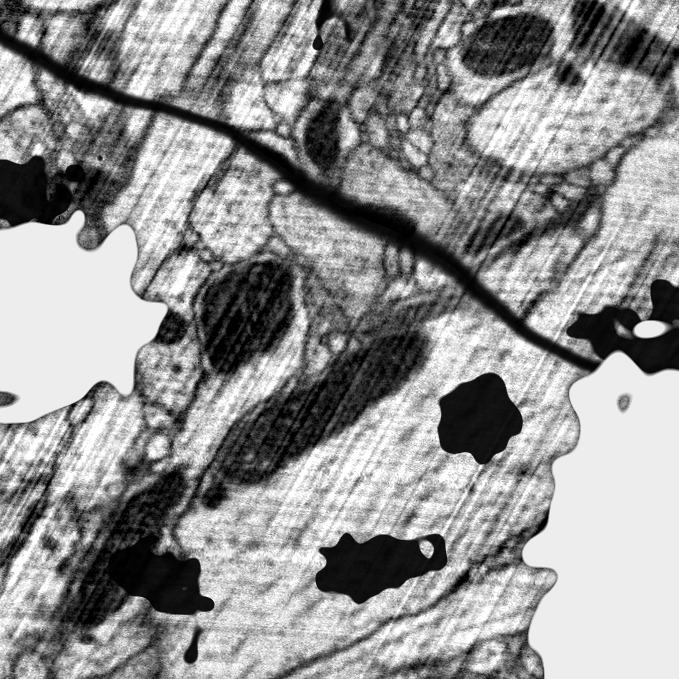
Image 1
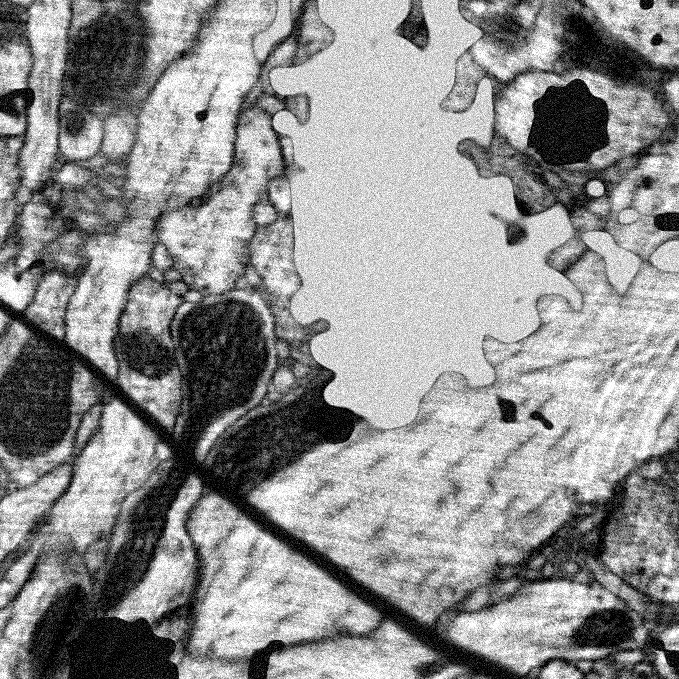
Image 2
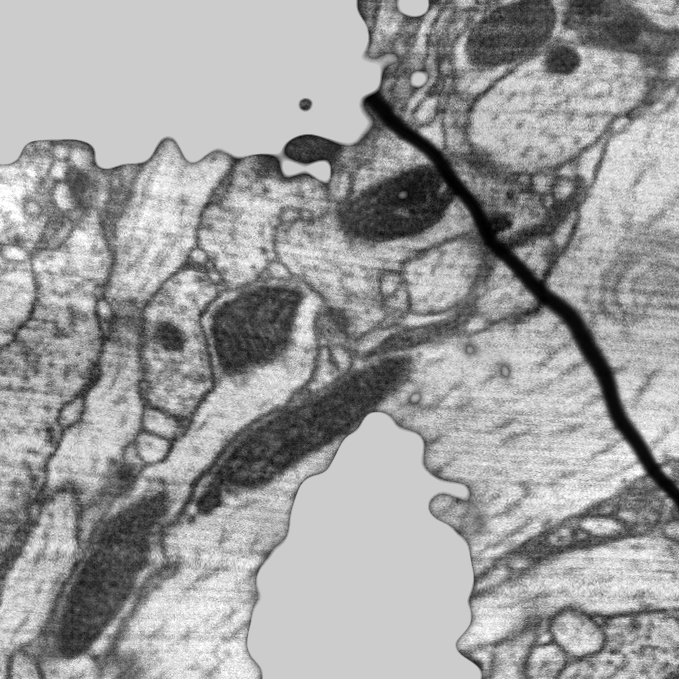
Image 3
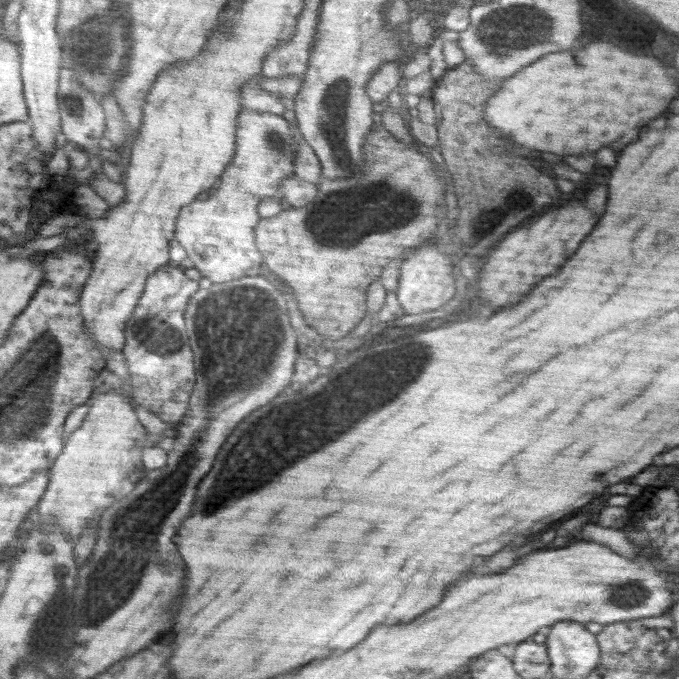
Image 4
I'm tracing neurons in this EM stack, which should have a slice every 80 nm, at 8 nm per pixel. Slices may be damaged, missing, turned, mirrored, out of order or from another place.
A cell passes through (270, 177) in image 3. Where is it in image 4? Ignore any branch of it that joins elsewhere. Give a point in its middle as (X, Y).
(218, 234)

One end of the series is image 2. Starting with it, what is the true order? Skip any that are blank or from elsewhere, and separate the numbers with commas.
2, 4, 1, 3

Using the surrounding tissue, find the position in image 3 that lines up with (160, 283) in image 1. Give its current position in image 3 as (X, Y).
(165, 295)

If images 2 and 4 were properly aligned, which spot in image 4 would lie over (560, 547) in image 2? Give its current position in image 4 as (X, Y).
(576, 521)

